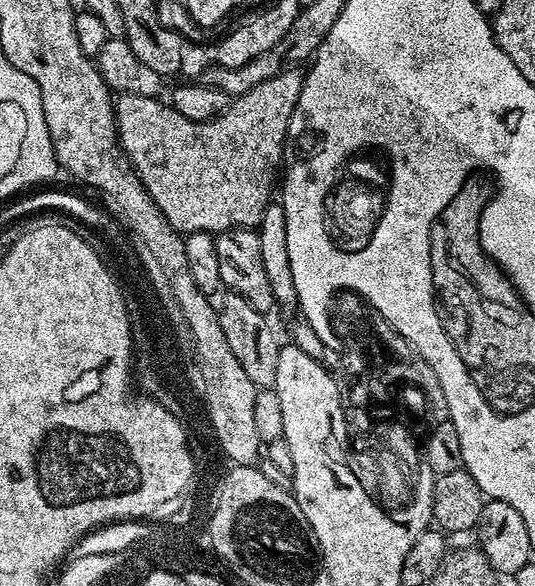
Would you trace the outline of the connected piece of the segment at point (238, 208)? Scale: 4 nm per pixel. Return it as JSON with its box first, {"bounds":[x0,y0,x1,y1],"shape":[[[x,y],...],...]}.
{"bounds":[116,68,305,236],"shape":[[[287,68],[271,80],[263,80],[263,84],[251,88],[251,92],[232,99],[222,114],[206,122],[179,116],[172,105],[165,103],[164,106],[160,97],[122,93],[116,99],[117,137],[121,140],[121,149],[137,170],[159,212],[167,216],[178,232],[182,235],[207,232],[216,236],[223,230],[258,226],[271,201],[269,193],[273,190],[273,177],[276,174],[278,177],[283,166],[291,116],[304,83],[305,74],[300,69]]]}

